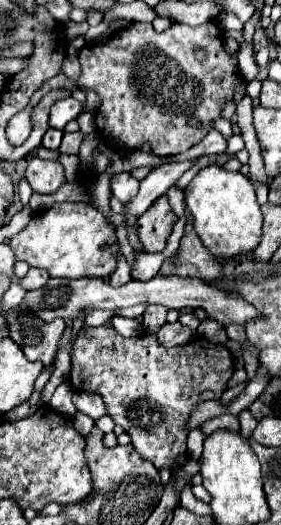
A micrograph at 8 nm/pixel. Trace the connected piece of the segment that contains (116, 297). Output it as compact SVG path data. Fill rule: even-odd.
M157 274L153 280L146 282L130 280L119 288L109 286L109 282L105 282L105 280L89 280L89 278L67 280L67 286L63 286L63 280L51 278L49 284L45 284L45 288L31 290L25 294L23 310L35 314L43 322L51 322L55 318L75 320L81 312L89 312L95 308L117 310L117 308L126 308L143 303L169 304L169 308L175 308L175 310L179 310L183 306L191 306L193 310L203 308L207 312L207 316L217 320L223 328L229 324L245 326L249 320L261 316L257 312L257 308L253 308L249 302L241 300L241 296L237 296L235 292L227 292L223 288L209 286L197 278L179 278L179 276L161 276L161 274Z

